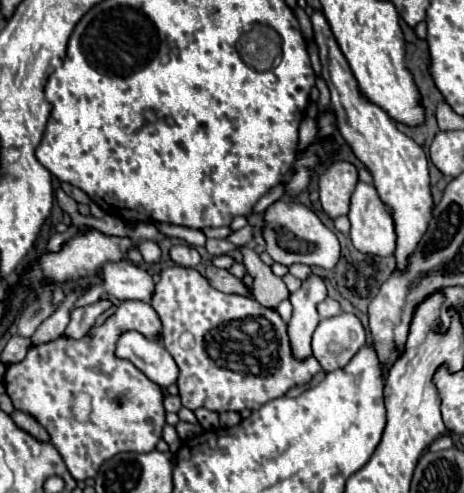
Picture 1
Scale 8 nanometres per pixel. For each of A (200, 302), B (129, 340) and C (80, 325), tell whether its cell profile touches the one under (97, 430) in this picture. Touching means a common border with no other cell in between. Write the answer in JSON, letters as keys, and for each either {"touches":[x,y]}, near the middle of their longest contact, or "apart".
{"A":{"touches":[157,316]},"B":{"touches":[131,362]},"C":{"touches":[74,339]}}

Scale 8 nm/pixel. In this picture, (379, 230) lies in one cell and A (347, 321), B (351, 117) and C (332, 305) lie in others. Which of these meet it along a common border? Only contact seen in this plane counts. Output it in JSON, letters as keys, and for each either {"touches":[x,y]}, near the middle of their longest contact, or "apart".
{"A":"apart","B":{"touches":[392,213]},"C":"apart"}

